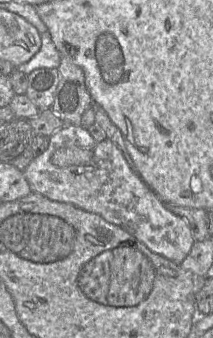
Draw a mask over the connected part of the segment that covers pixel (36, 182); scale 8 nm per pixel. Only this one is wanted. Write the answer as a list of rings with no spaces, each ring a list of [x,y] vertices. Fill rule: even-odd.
[[[64,124],[53,133],[47,149],[34,157],[23,174],[32,192],[96,213],[126,230],[152,252],[175,263],[181,263],[186,258],[196,241],[187,221],[164,206],[159,197],[130,168],[121,150],[108,138],[94,140],[88,130],[79,124]],[[65,147],[91,151],[91,162],[66,167],[53,165],[53,153]]]

